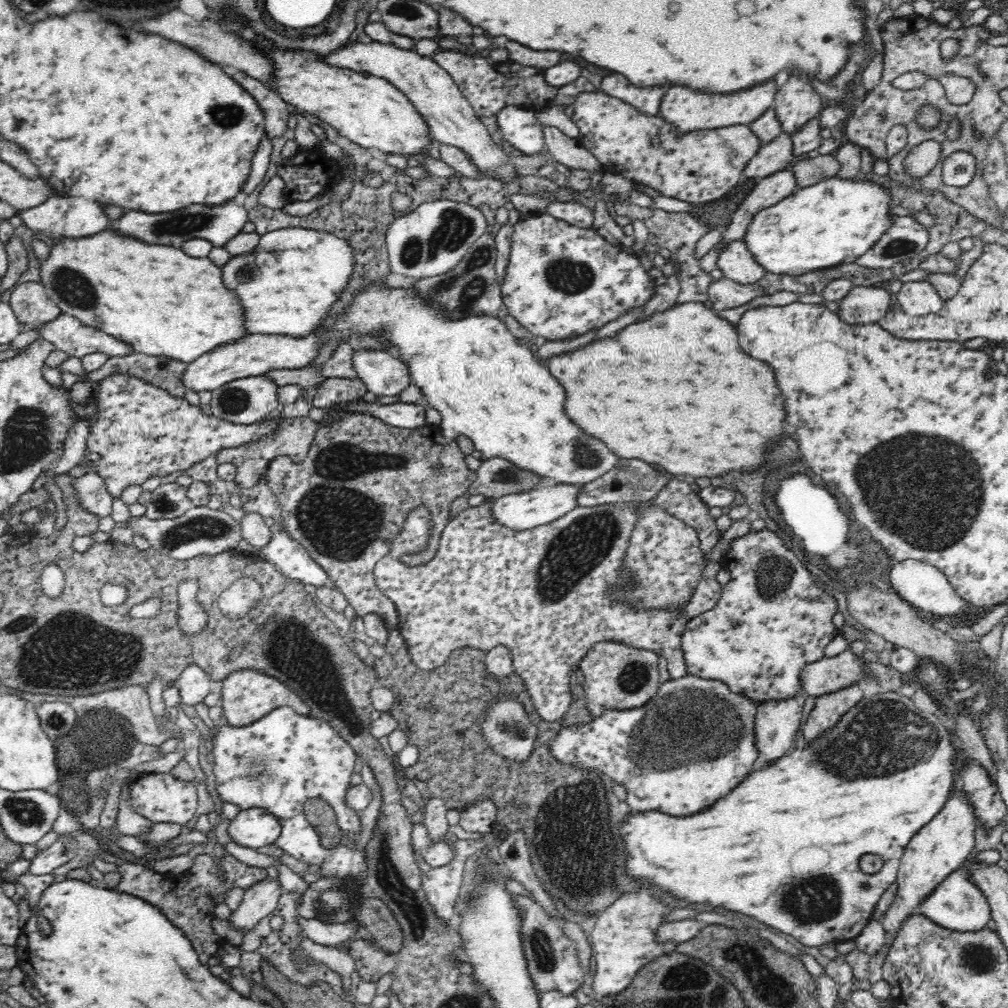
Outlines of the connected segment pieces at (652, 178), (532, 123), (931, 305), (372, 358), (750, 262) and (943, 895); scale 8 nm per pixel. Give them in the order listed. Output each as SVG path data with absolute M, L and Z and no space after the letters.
M600 90L580 92L575 98L573 108L572 120L579 128L578 143L599 162L603 171L618 174L633 184L637 182L650 186L662 196L689 202L694 206L717 200L735 187L740 182L744 167L754 158L761 146L760 140L748 126L702 130L681 136L658 115L642 114L629 104L606 96Z
M508 105L495 116L504 138L515 148L529 155L545 150L543 125L533 108Z
M910 281L895 295L895 301L910 316L928 316L940 312L945 300L930 281Z
M358 350L354 365L368 390L378 396L398 396L412 384L410 365L388 352Z
M731 240L720 246L716 266L724 278L740 284L758 283L766 273L747 251L743 240Z
M964 865L958 867L948 878L942 880L933 896L923 903L919 911L921 915L930 918L939 926L952 931L976 932L992 925L992 910L989 898L985 896L976 881L972 879L970 869Z

